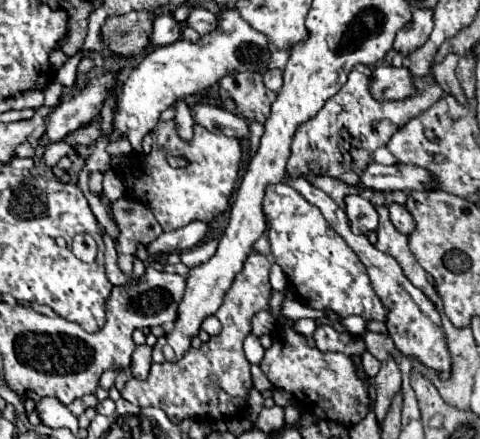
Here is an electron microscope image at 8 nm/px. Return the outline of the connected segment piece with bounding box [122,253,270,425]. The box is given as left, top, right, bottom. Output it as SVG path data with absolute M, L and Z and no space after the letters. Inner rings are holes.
M252 253L244 269L234 277L232 287L224 295L224 303L218 309L218 319L222 323L222 333L210 337L200 349L190 349L180 361L174 363L152 363L146 381L130 379L122 389L122 397L138 407L160 407L166 411L172 423L182 419L230 419L244 409L250 381L250 363L244 357L242 343L250 333L250 319L256 311L270 309L270 263L266 257Z

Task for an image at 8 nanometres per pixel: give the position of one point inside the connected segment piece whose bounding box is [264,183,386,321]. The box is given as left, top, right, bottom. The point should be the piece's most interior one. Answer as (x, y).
(324, 273)

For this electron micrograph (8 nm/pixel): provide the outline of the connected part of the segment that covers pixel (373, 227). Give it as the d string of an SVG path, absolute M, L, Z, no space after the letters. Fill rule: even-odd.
M346 195L346 217L350 221L350 227L356 235L368 235L372 231L378 231L378 211L374 205L360 195Z

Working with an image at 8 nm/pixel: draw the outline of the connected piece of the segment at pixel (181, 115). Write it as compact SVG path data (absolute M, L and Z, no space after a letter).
M178 101L174 105L176 109L176 115L174 115L174 123L176 123L176 131L178 131L178 137L182 141L190 141L194 137L194 117L190 115L190 105L186 101Z

